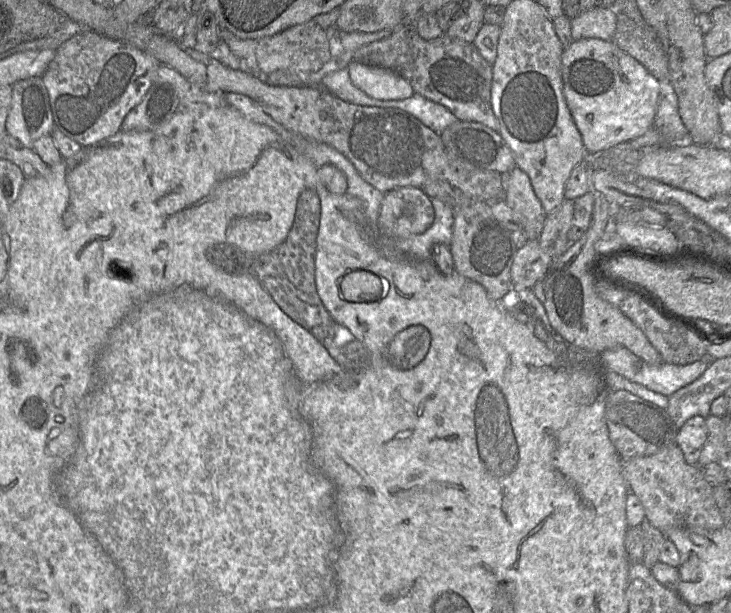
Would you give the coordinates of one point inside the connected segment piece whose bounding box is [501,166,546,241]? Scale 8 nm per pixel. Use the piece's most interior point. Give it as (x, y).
(518, 193)

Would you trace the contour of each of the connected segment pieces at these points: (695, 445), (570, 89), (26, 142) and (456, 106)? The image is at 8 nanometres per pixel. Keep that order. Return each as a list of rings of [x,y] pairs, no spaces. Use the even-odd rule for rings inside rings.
[[[693,416],[678,429],[675,443],[683,452],[685,461],[698,465],[699,457],[708,437],[705,418]]]
[[[575,40],[562,54],[561,74],[563,93],[587,153],[628,142],[653,128],[661,84],[611,40]]]
[[[42,76],[12,85],[12,100],[6,121],[7,133],[22,145],[33,148],[36,140],[51,135],[53,115]]]
[[[401,25],[392,34],[382,40],[369,43],[359,48],[353,55],[353,60],[369,66],[382,67],[401,75],[413,88],[414,92],[443,105],[451,111],[458,120],[479,122],[499,131],[499,123],[491,104],[491,87],[493,66],[480,54],[472,42],[462,42],[443,34],[433,40],[425,40],[419,36],[413,25]]]

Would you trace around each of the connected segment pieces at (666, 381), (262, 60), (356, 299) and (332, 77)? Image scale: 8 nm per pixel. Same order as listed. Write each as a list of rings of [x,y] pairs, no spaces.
[[[625,347],[606,350],[600,354],[599,366],[613,371],[628,380],[645,386],[651,391],[669,397],[677,390],[692,383],[707,369],[708,364],[696,361],[686,365],[643,362]]]
[[[313,20],[259,39],[256,48],[256,61],[262,75],[268,75],[276,71],[313,73],[318,71],[329,58],[330,51],[326,31]]]
[[[363,270],[346,274],[340,283],[342,297],[348,302],[361,303],[377,300],[380,297],[381,278]]]
[[[347,68],[328,74],[321,82],[323,90],[335,97],[360,106],[379,107],[383,103],[371,98],[351,82]]]

